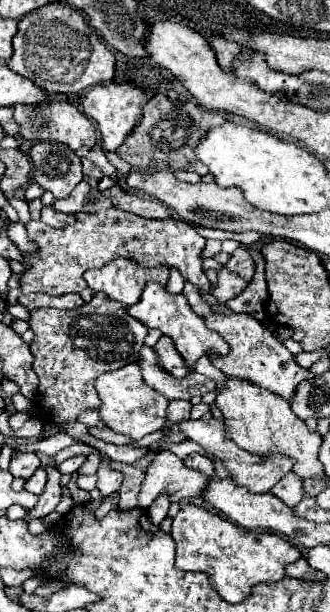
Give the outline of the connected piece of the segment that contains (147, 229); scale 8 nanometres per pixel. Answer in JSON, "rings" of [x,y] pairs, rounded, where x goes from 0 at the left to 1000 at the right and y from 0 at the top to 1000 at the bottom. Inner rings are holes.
{"rings":[[[361,342],[227,348],[227,364],[197,374],[161,374],[124,361],[94,361],[82,368],[88,391],[118,400],[118,413],[88,417],[82,426],[94,440],[64,453],[70,479],[136,479],[136,482],[203,482],[245,479],[258,472],[252,446],[270,440],[306,440],[348,420],[379,420],[433,436],[500,433],[536,440],[561,459],[585,462],[597,475],[633,475],[639,462],[615,449],[609,410],[621,391],[585,374],[585,368],[536,358],[433,358],[403,348]]]}

